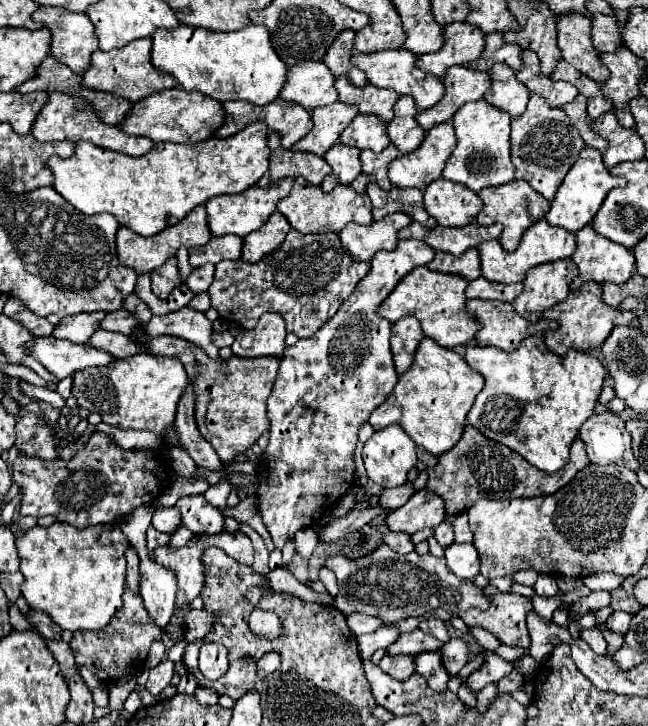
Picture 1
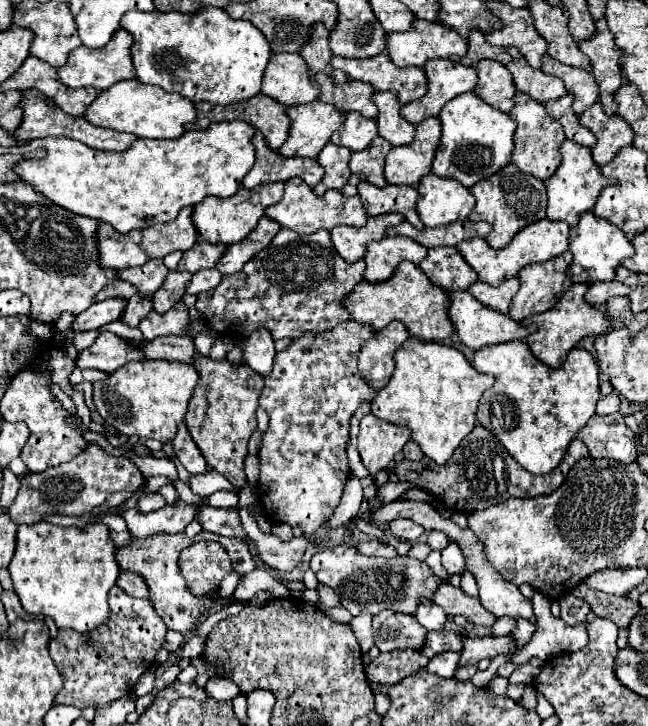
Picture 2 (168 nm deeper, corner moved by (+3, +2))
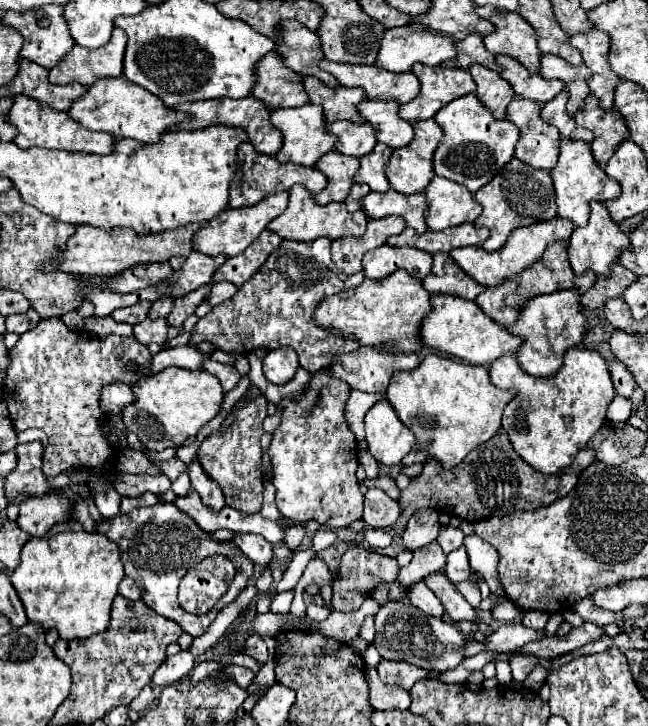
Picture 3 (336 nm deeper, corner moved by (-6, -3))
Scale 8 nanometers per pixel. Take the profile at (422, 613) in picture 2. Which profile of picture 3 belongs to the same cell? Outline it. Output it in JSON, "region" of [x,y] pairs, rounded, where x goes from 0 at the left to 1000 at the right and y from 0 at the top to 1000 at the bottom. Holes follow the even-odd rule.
{"region":[[[654,800],[639,803],[630,811],[630,825],[633,825],[636,833],[642,833],[645,839],[651,839],[660,847],[670,847],[670,850],[682,850],[685,847],[685,836],[679,833],[679,825],[657,809]]]}

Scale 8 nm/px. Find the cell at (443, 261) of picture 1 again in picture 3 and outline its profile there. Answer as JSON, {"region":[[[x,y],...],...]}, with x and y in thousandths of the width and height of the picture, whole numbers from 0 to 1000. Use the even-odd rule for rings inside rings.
{"region":[[[691,348],[670,351],[667,373],[651,387],[651,393],[664,404],[694,404],[722,415],[731,415],[735,406],[744,401],[744,395],[735,393],[735,387],[728,387],[725,382],[716,382],[716,376],[710,376],[710,371],[698,365],[698,357],[691,354]]]}

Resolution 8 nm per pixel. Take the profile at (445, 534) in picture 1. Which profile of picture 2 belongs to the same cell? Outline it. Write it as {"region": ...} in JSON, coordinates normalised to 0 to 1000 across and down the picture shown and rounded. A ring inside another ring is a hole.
{"region":[[[665,730],[665,733],[662,733],[662,741],[659,741],[659,749],[662,749],[668,758],[684,758],[693,747],[690,747],[690,738],[687,738],[684,733]]]}

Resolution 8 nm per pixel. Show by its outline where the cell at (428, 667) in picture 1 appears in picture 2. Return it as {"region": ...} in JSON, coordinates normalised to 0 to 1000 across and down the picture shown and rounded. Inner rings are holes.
{"region":[[[684,898],[684,901],[674,901],[671,906],[662,909],[659,923],[681,931],[681,934],[696,934],[705,923],[705,912],[708,912],[705,898]]]}

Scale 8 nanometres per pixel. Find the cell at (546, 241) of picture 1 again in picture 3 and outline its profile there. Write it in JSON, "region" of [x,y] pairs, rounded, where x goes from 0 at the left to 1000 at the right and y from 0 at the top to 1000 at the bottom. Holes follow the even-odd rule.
{"region":[[[855,299],[846,304],[833,304],[827,310],[815,310],[815,313],[802,313],[796,318],[790,318],[784,324],[784,335],[778,337],[778,343],[769,343],[762,348],[753,348],[744,340],[710,340],[710,343],[698,343],[694,354],[735,390],[741,390],[747,395],[759,395],[759,393],[772,393],[772,387],[778,387],[784,382],[796,382],[802,373],[809,373],[815,365],[821,365],[821,360],[833,357],[833,351],[840,348],[846,335],[861,332],[861,329],[873,332],[883,324],[883,318],[886,318],[883,304]]]}

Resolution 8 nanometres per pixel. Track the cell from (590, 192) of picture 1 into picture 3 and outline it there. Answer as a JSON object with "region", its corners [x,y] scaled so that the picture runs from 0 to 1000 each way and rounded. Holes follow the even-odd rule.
{"region":[[[867,189],[864,194],[864,216],[858,230],[849,233],[852,249],[855,249],[855,263],[858,263],[858,282],[861,282],[861,296],[880,302],[889,313],[907,307],[907,280],[910,277],[935,277],[944,271],[957,269],[957,255],[954,249],[941,247],[926,227],[920,227],[910,216],[910,200],[904,194],[883,194],[877,189]]]}

